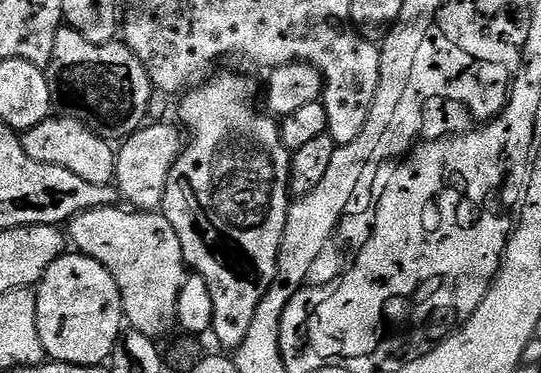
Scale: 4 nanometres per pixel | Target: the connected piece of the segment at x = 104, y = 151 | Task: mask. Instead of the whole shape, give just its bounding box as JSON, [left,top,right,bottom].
[20,117,117,185]

